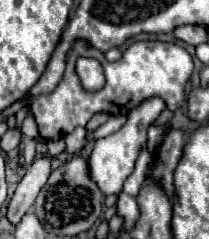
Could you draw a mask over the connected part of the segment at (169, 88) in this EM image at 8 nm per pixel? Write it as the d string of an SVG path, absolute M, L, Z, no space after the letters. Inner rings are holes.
M76 40L72 50L68 52L68 62L66 62L66 72L62 82L56 86L56 90L52 94L40 94L40 98L36 98L36 102L30 106L34 120L38 124L40 136L44 140L60 140L66 134L70 134L76 126L84 126L94 114L98 112L110 112L110 114L128 114L128 106L130 110L136 108L140 102L152 98L152 96L160 96L166 100L170 110L178 110L184 102L186 102L186 84L192 76L192 58L190 54L176 46L176 44L164 44L164 42L156 42L156 40L148 40L148 42L134 42L130 48L124 50L122 58L116 62L108 62L104 58L104 54L92 46L86 44L86 40ZM78 56L92 56L96 60L100 60L104 74L106 74L106 84L100 92L88 92L82 84L80 78L74 70L76 66L76 58Z

